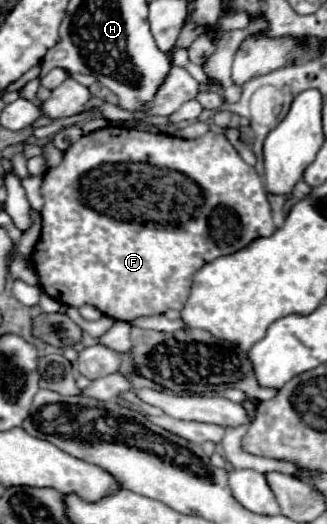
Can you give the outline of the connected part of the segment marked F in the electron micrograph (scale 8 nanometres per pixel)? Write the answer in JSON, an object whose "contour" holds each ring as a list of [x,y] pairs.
{"contour":[[[120,127],[98,129],[90,135],[80,137],[74,145],[70,145],[70,149],[66,149],[64,153],[62,163],[46,171],[42,183],[42,195],[46,201],[42,207],[42,235],[32,253],[32,261],[40,277],[42,291],[46,291],[52,299],[66,305],[74,305],[74,307],[92,305],[98,311],[102,311],[106,317],[114,317],[116,321],[134,321],[136,317],[162,315],[168,309],[180,311],[190,295],[192,277],[204,263],[210,263],[222,255],[236,253],[256,237],[268,237],[276,231],[272,221],[272,209],[260,175],[252,165],[246,165],[242,161],[242,157],[226,141],[224,135],[214,131],[208,131],[196,139],[182,139],[166,133],[146,133],[138,129],[120,129]]]}

